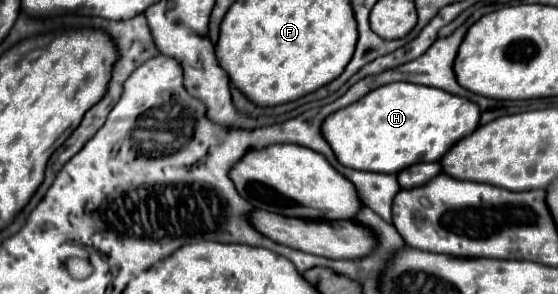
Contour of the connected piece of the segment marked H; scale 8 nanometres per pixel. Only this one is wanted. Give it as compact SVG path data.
M389 83L373 89L361 101L329 115L323 125L323 137L327 137L339 163L345 167L375 173L399 173L401 169L407 169L409 165L421 161L441 161L457 141L461 141L479 127L479 119L481 119L479 105L465 97L445 93L437 87L413 83Z

